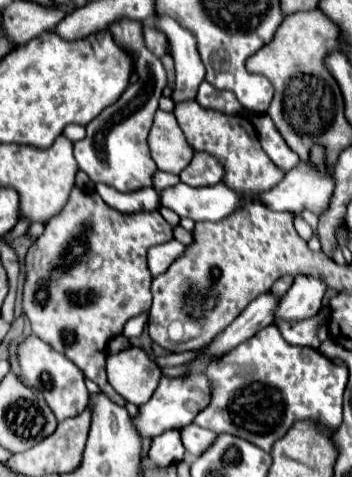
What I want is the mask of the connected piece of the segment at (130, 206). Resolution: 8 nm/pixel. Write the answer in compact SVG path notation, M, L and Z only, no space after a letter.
M99 183L95 191L104 199L104 202L117 211L132 213L132 211L154 211L158 209L158 193L150 187L140 191L121 193L106 184Z

